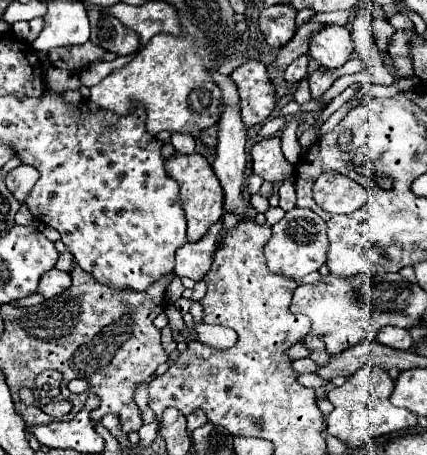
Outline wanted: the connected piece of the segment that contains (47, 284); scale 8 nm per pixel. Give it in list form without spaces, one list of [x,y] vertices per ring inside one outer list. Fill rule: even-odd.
[[[50,269],[46,271],[42,277],[40,277],[40,283],[38,283],[38,293],[44,297],[44,299],[50,299],[54,295],[60,295],[62,291],[66,291],[70,287],[70,275],[64,273],[64,271],[58,271],[58,269]]]

